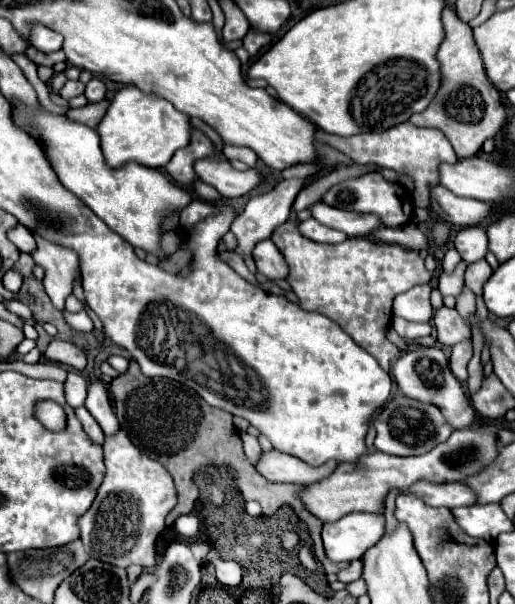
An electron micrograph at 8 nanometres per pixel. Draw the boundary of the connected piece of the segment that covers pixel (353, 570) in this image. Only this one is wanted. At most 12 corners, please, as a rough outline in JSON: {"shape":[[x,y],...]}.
{"shape":[[362,559],[352,561],[338,573],[344,583],[362,577]]}

